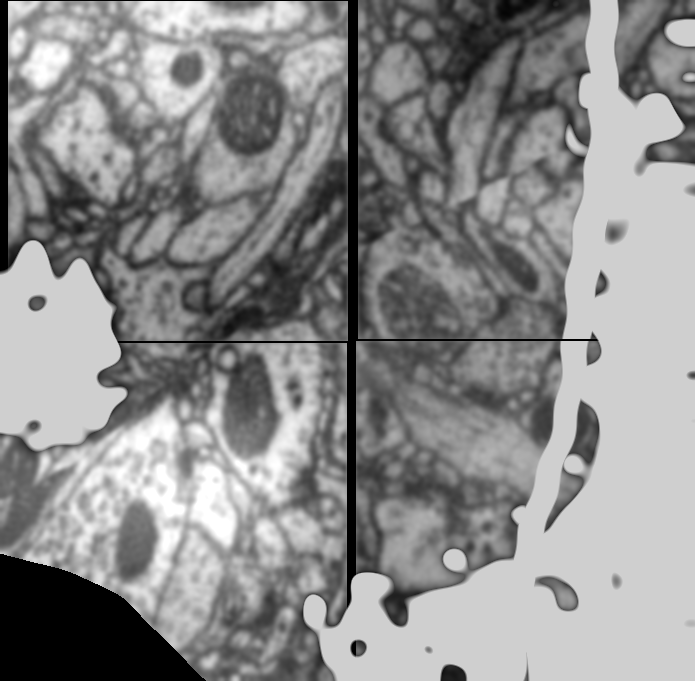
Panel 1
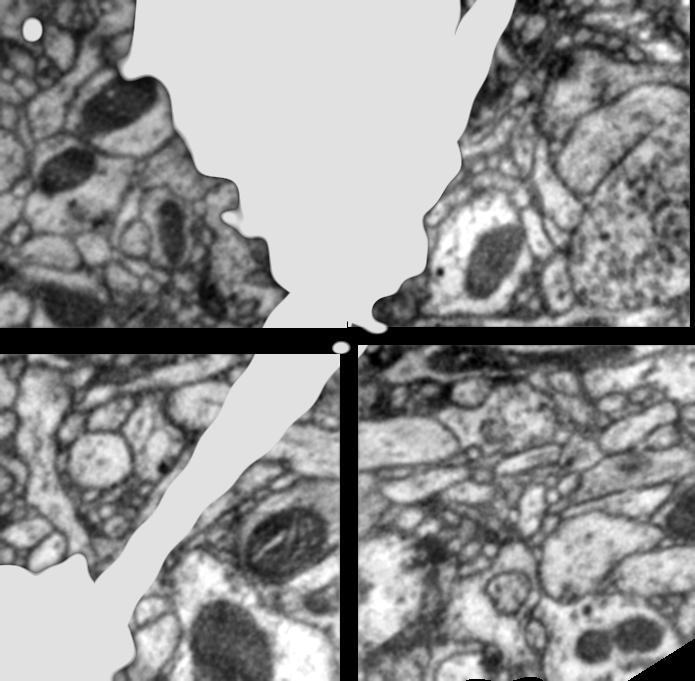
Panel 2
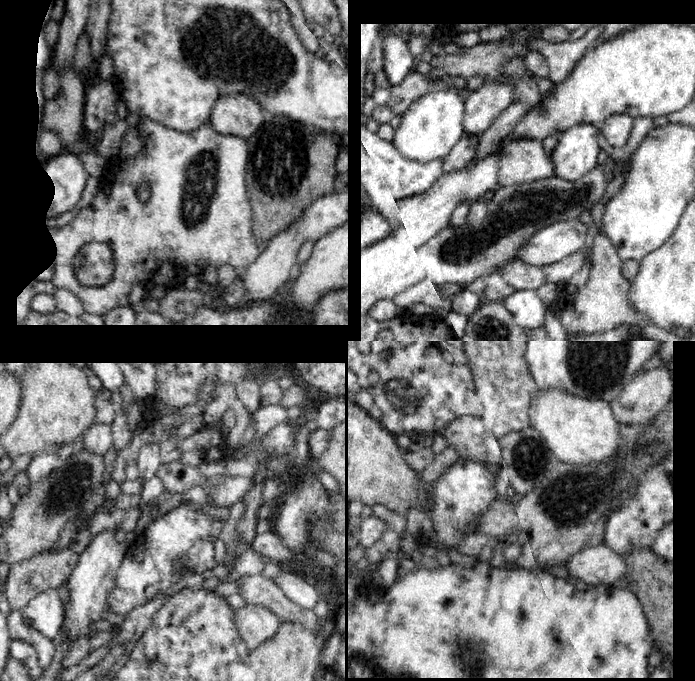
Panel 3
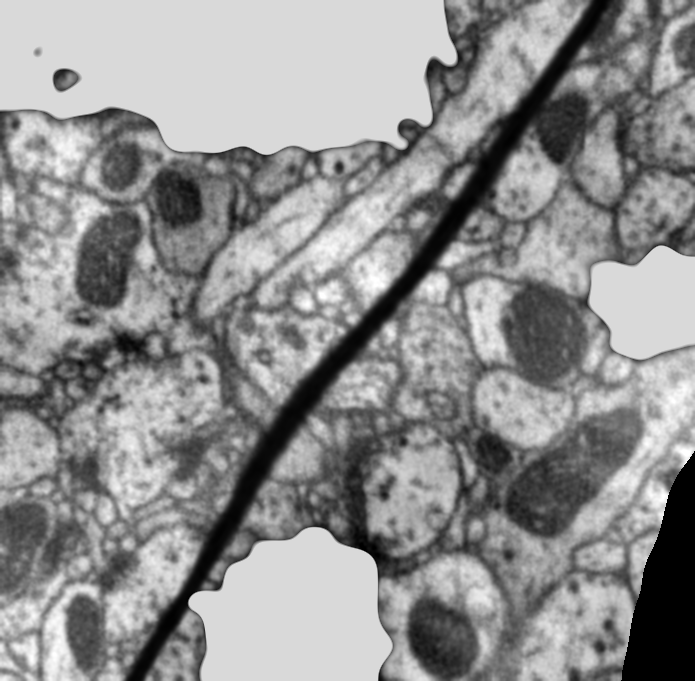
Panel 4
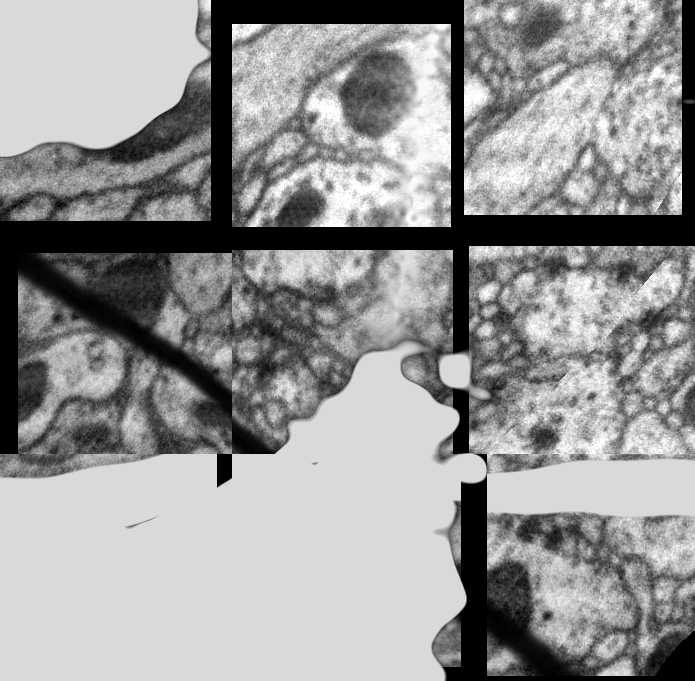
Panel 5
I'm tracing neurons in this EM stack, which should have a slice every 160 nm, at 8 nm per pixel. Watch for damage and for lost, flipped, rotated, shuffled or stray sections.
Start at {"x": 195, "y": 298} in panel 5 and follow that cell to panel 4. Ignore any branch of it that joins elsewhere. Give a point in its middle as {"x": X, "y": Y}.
{"x": 527, "y": 414}

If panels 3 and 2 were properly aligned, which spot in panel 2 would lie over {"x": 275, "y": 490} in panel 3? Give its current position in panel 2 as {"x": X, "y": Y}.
{"x": 481, "y": 315}

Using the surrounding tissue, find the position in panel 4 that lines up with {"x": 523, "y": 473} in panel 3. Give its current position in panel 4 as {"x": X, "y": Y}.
{"x": 495, "y": 477}

